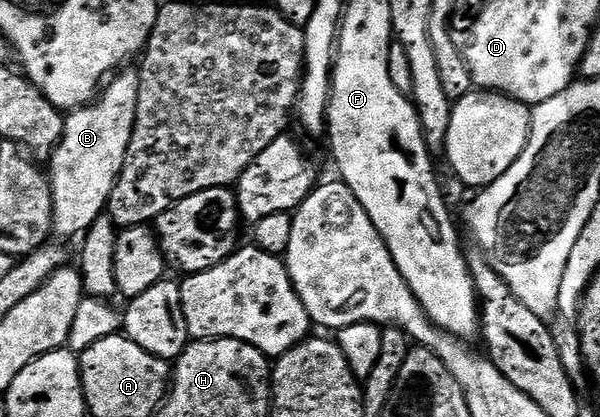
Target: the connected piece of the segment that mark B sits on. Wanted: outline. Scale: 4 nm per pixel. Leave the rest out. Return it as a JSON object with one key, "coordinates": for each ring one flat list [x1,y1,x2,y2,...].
{"coordinates":[[120,69,118,73,98,91,97,97,94,100,88,102,85,106,79,107,78,110,70,111,70,113,64,117,63,139,59,141,58,146,56,146,49,155,49,161,51,161,49,177,51,179,51,195,53,196,51,228,56,239,75,237,75,239,78,239,80,236,86,234,87,229,92,226,97,219,104,217,107,209,107,201,113,192,113,188,117,184,119,173,125,164,129,140,133,136,133,124,137,120,138,87,138,69]]}

